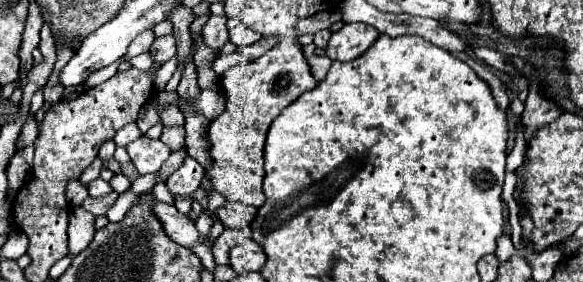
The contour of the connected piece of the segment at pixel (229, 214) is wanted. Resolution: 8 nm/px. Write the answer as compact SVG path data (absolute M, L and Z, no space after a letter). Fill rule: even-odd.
M225 203L215 217L225 225L225 227L233 227L233 229L243 229L249 227L251 221L255 219L257 209L255 207L247 207L243 203Z

